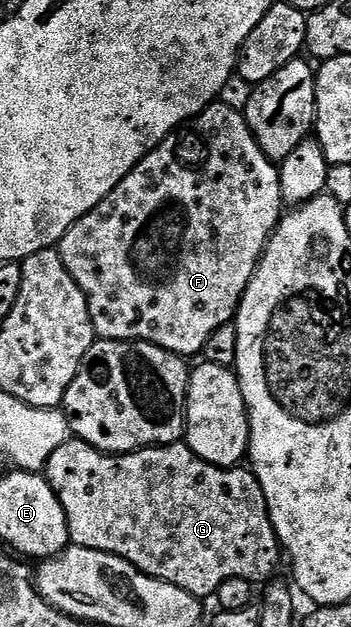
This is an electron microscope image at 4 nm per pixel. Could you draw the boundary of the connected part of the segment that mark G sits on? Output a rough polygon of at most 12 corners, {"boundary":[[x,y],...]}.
{"boundary":[[184,441],[43,474],[74,544],[205,601],[283,563],[252,470]]}

